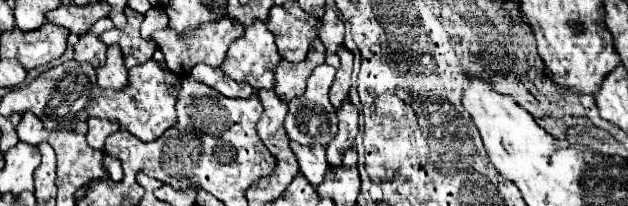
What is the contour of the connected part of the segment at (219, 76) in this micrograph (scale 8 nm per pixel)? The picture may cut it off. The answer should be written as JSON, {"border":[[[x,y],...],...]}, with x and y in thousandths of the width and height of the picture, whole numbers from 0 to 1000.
{"border":[[[325,306],[312,316],[303,354],[312,393],[344,432],[347,451],[360,461],[360,471],[382,471],[382,481],[395,481],[401,471],[408,442],[404,422],[395,422],[395,403],[376,403],[369,383],[363,383],[363,364],[357,364],[354,335],[341,335],[341,325],[328,325]]]}

